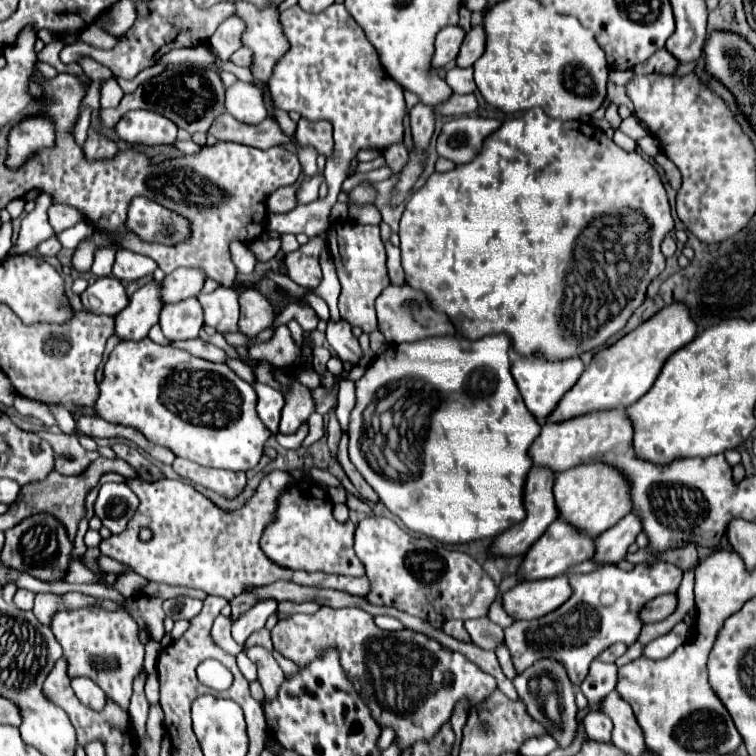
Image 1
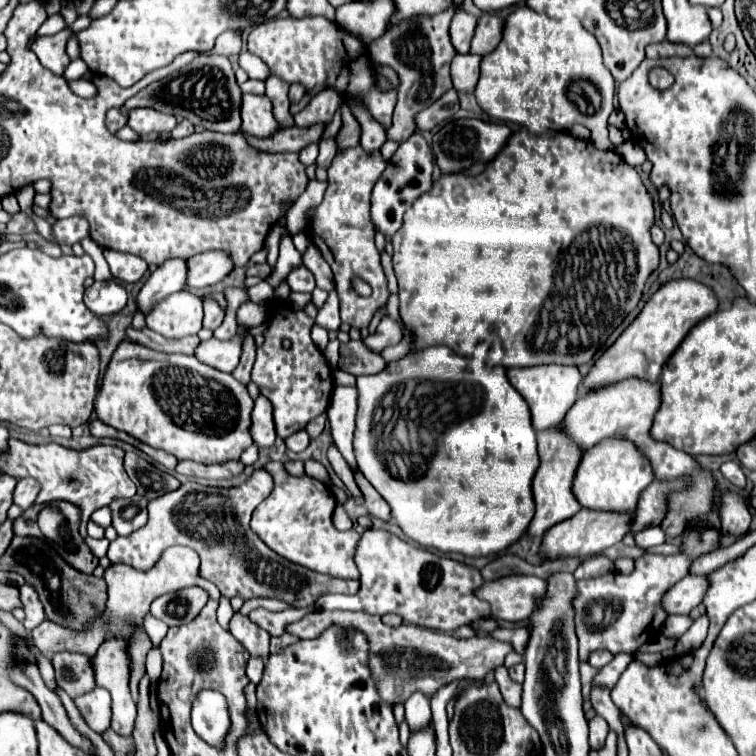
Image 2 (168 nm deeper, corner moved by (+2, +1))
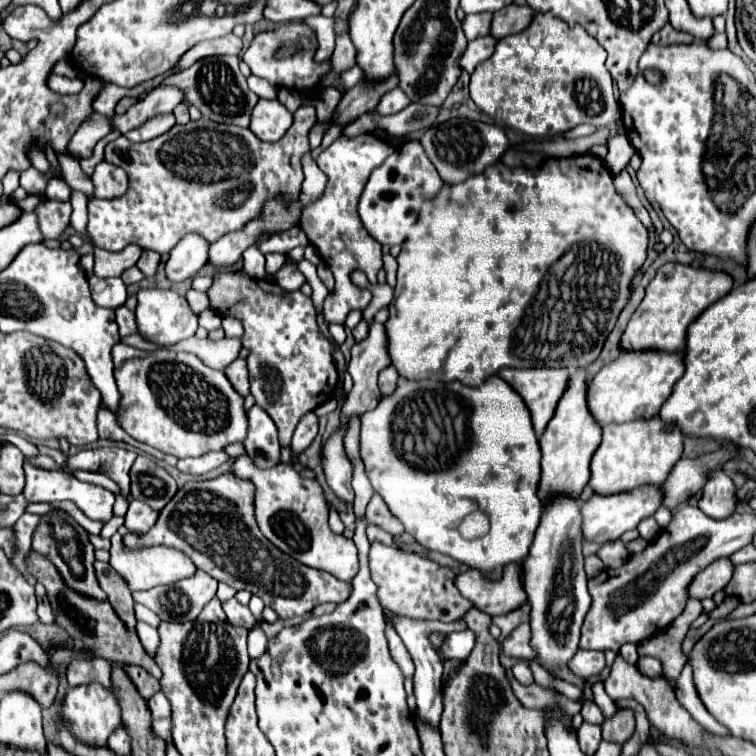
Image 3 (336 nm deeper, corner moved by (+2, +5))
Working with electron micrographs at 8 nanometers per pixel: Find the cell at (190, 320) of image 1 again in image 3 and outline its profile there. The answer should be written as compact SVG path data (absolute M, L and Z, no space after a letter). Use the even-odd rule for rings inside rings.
M144 288L136 294L136 298L138 298L138 306L134 310L134 316L136 316L138 334L144 340L156 346L174 346L176 342L194 336L198 328L198 318L190 310L186 298L182 298L180 294L172 290L162 290L162 288Z

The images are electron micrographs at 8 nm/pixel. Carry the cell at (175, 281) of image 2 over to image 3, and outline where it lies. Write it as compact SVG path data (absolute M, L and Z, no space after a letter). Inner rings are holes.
M188 234L188 238L180 240L174 250L170 250L170 260L166 262L166 276L172 282L182 282L192 278L206 262L208 262L208 246L206 238L200 234Z

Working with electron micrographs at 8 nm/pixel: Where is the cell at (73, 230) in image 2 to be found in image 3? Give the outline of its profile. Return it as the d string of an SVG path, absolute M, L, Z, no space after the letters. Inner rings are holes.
M100 162L96 166L92 182L98 198L112 198L112 194L122 196L128 190L128 174L110 162Z

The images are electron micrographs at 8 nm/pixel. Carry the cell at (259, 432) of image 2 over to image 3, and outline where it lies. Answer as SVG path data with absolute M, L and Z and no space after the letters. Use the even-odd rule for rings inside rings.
M258 406L248 410L248 436L242 442L246 456L266 470L268 466L280 464L280 444L278 444L278 430L272 418Z

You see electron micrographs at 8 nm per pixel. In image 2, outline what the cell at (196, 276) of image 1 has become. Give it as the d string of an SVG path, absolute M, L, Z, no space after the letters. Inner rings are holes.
M204 252L186 260L188 276L186 288L206 288L220 282L234 268L230 258L222 252Z

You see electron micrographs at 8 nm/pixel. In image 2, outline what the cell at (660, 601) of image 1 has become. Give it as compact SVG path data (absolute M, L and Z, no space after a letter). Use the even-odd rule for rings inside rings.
M686 576L676 586L668 590L662 598L664 612L668 614L688 614L702 602L702 596L708 588L708 580L704 576Z

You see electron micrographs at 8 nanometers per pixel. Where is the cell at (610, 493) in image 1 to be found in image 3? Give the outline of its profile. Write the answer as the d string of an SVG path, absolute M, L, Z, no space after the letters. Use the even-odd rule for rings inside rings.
M656 414L652 420L632 420L624 424L604 426L602 444L592 456L590 464L590 486L598 494L616 494L622 490L632 490L636 486L652 484L660 486L666 482L672 466L680 460L684 450L684 436L676 424L662 422Z

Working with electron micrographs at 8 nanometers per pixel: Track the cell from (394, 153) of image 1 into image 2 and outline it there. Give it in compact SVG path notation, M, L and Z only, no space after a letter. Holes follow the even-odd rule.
M446 10L430 18L414 18L412 22L402 22L400 26L394 26L392 30L388 30L384 36L376 38L370 44L370 54L376 60L376 64L386 64L394 68L400 76L394 124L386 132L388 140L394 140L398 144L408 140L416 132L416 122L414 122L416 114L452 88L450 62L456 56L456 50L452 48L448 36L448 26L452 16L454 10Z

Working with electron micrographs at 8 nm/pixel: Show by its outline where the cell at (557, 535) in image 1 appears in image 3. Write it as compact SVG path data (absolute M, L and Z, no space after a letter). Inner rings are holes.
M638 486L612 496L594 494L588 502L582 504L584 538L590 542L608 542L620 538L628 530L634 530L642 518L652 516L662 506L662 498L664 498L662 492L664 492L662 486Z

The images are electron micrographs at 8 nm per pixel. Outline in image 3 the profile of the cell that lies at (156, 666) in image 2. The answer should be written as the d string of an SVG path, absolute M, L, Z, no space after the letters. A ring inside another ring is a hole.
M138 620L138 622L136 622L136 634L138 634L142 646L148 650L148 654L154 656L156 646L158 646L158 642L160 642L160 638L158 638L158 630L152 628L152 626L148 626L146 622L140 622L140 620Z

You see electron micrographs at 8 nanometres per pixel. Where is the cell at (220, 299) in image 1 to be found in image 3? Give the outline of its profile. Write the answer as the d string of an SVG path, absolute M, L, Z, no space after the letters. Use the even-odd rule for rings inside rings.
M204 310L198 318L200 318L200 326L206 328L208 332L220 328L220 322L222 322L222 318L216 312L212 312L212 310Z

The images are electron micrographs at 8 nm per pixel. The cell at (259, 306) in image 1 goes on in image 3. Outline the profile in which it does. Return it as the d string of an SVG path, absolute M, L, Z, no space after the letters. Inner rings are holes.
M236 358L226 370L224 370L224 374L230 378L230 382L232 382L232 386L236 386L236 392L240 394L240 396L248 396L248 388L250 388L250 384L248 384L248 368L246 368L246 362L242 360L242 358Z

